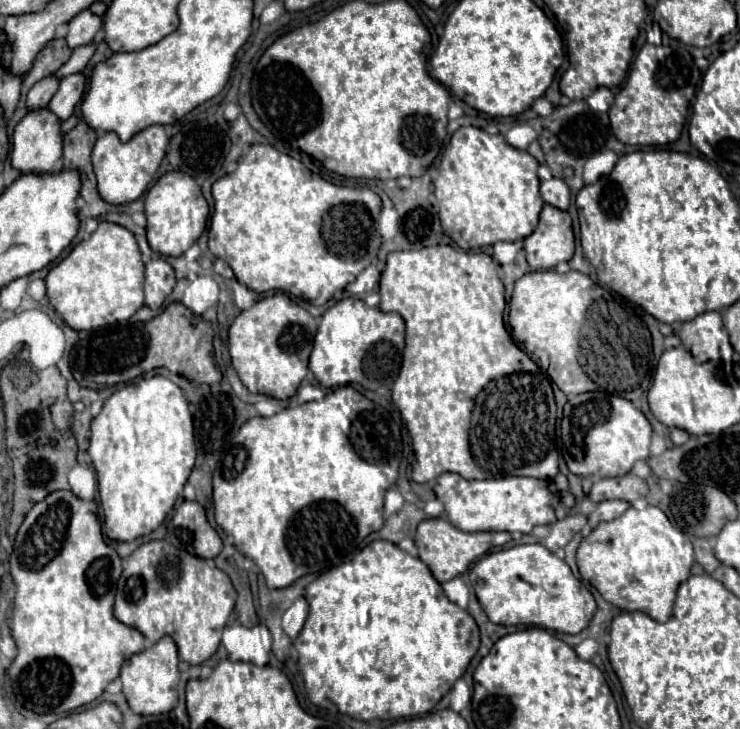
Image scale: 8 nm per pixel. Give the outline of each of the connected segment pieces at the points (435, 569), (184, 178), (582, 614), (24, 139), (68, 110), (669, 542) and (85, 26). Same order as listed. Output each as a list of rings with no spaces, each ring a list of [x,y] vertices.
[[[436,517],[436,519],[424,519],[418,525],[414,541],[416,541],[416,547],[418,547],[418,557],[428,565],[434,579],[438,583],[446,583],[446,581],[458,577],[458,575],[462,575],[474,559],[486,555],[492,547],[500,547],[500,545],[512,541],[512,535],[510,533],[498,533],[498,531],[466,533],[466,531],[456,529],[448,519]]]
[[[170,171],[166,175],[162,175],[154,187],[146,193],[146,235],[148,235],[148,243],[152,247],[152,251],[166,255],[166,257],[180,257],[184,251],[188,251],[198,237],[202,235],[202,231],[206,229],[206,221],[208,221],[208,213],[210,207],[200,191],[200,187],[196,185],[196,181],[180,171]]]
[[[540,543],[488,553],[474,565],[472,573],[476,575],[478,603],[496,625],[534,625],[574,635],[588,627],[596,611],[592,593],[572,575],[566,561]]]
[[[40,109],[40,113],[28,113],[14,129],[10,163],[20,173],[36,173],[36,175],[56,173],[60,169],[60,145],[62,145],[60,121],[56,121],[56,117],[48,113],[48,109]]]
[[[82,73],[64,77],[64,79],[60,81],[58,91],[54,93],[54,97],[52,97],[50,103],[48,103],[48,109],[50,109],[60,121],[66,121],[66,119],[74,113],[74,107],[78,105],[80,97],[82,97],[82,91],[84,91],[84,75],[82,75]]]
[[[648,505],[642,511],[630,507],[620,517],[606,521],[604,525],[598,525],[580,543],[576,559],[578,559],[578,569],[580,569],[582,579],[594,585],[608,603],[620,607],[622,611],[642,611],[654,621],[664,623],[672,615],[672,605],[676,599],[678,585],[690,577],[694,553],[692,553],[690,539],[682,531],[678,531],[658,507]]]
[[[84,9],[82,13],[78,13],[70,23],[68,23],[68,47],[76,49],[80,45],[88,45],[94,41],[96,33],[102,27],[102,19],[98,15],[94,15],[90,9]]]

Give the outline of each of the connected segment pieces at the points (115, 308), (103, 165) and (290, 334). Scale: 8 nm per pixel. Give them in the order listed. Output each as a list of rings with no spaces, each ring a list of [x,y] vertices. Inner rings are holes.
[[[102,221],[90,239],[78,243],[68,257],[46,275],[46,295],[56,313],[74,331],[96,329],[130,319],[144,307],[144,263],[134,235],[116,225]]]
[[[152,125],[140,131],[128,143],[122,143],[116,133],[100,135],[92,151],[92,167],[100,197],[110,205],[126,205],[136,201],[154,181],[160,161],[166,155],[166,147],[168,147],[168,137],[162,125]]]
[[[286,293],[260,299],[242,311],[230,325],[228,349],[232,367],[250,393],[274,399],[290,399],[308,373],[308,357],[316,335],[316,319],[296,305]]]

